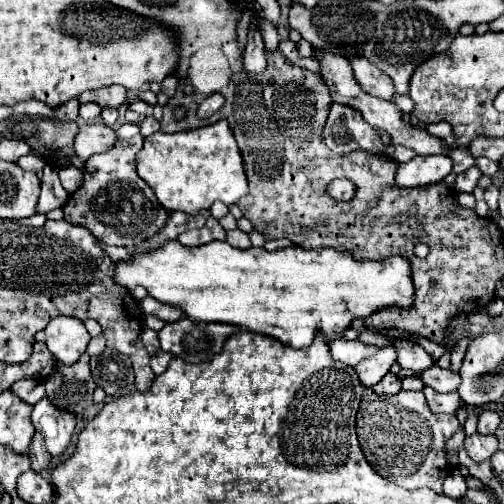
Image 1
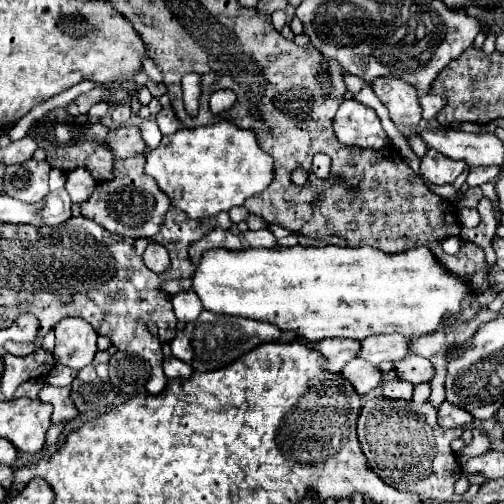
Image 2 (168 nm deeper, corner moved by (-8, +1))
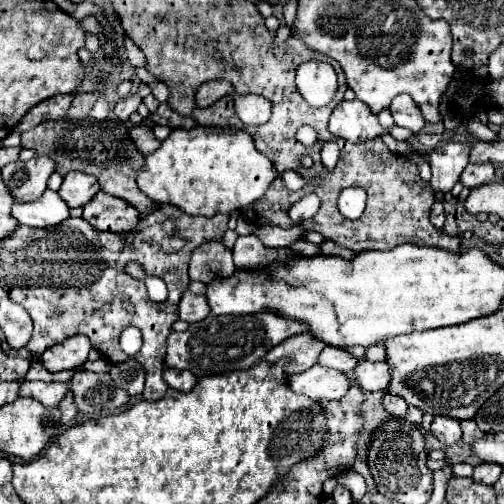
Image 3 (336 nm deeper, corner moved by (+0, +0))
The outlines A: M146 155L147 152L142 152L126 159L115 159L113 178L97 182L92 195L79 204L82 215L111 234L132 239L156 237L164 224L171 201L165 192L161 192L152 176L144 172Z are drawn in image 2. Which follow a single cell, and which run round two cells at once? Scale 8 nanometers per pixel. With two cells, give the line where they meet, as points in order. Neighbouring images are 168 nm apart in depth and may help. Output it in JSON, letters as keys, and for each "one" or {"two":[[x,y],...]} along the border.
{"A":"one"}

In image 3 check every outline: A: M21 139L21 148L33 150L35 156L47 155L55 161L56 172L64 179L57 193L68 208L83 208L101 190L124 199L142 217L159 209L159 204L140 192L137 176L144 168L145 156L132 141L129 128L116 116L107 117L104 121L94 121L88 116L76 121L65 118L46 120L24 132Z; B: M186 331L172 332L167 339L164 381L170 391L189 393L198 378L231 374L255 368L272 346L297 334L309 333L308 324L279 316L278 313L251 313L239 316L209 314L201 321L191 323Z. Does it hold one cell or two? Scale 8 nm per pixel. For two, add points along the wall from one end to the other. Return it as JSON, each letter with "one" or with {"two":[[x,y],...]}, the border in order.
{"A":{"two":[[62,175],[71,170],[86,172],[96,179],[101,189]]},"B":{"two":[[168,368],[187,369],[197,378]]}}

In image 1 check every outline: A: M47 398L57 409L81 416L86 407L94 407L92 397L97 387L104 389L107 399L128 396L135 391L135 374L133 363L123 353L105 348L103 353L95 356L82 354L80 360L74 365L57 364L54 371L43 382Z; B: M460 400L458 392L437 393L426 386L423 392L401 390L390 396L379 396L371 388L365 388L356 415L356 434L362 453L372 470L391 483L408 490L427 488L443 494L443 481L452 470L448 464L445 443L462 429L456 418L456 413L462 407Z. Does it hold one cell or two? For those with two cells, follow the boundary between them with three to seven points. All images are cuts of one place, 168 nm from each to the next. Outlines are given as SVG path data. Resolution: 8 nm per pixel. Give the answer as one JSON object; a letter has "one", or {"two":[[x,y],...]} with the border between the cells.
{"A":{"two":[[91,356],[88,366],[92,380],[97,386]]},"B":{"two":[[423,392],[427,406],[433,412],[455,415]]}}

